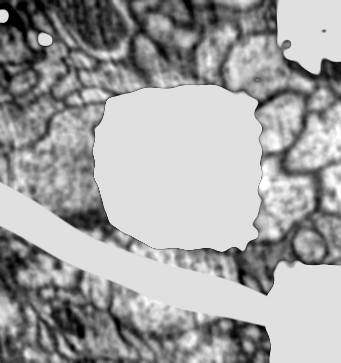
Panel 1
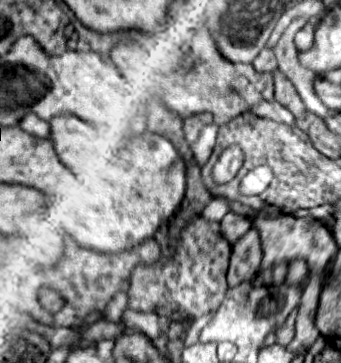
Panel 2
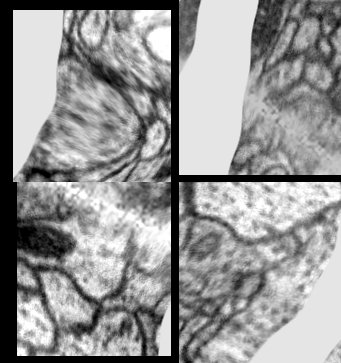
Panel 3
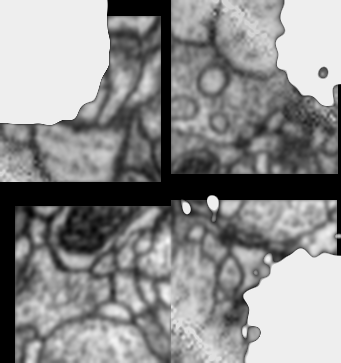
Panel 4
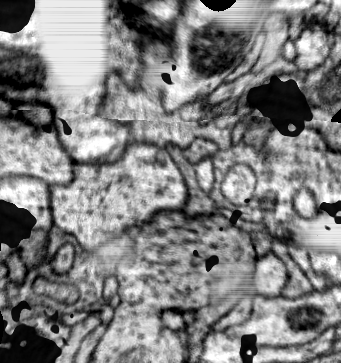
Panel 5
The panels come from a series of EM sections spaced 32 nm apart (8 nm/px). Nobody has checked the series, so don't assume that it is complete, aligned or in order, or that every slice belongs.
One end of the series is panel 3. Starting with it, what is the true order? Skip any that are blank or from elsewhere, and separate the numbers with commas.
3, 5, 1, 2, 4

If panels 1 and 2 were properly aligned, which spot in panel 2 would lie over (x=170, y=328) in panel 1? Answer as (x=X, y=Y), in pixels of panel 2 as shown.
(x=173, y=313)

